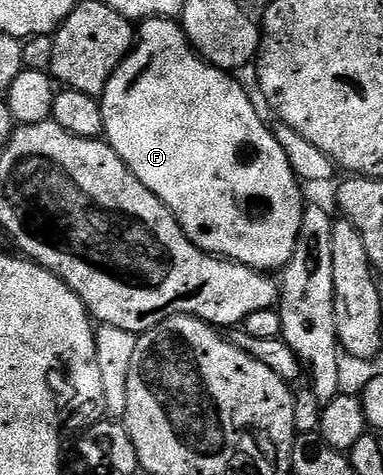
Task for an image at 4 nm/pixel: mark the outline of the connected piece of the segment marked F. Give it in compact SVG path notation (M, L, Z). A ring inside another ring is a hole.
M150 17L138 26L137 40L131 53L117 67L117 71L113 71L113 75L105 87L101 98L103 132L111 149L117 151L117 155L127 164L129 171L133 171L133 175L137 175L137 179L141 179L141 183L145 183L145 187L149 187L149 191L153 191L153 195L157 195L157 199L161 199L167 204L169 211L185 231L185 235L197 248L211 253L215 257L247 265L251 269L279 271L289 263L289 259L297 247L297 235L301 231L301 219L305 208L303 193L299 190L301 182L295 176L285 151L281 151L281 143L277 143L274 132L269 128L269 125L267 129L262 115L255 110L250 95L231 77L234 76L230 72L213 67L191 48L187 37L183 34L182 24L178 20Z

